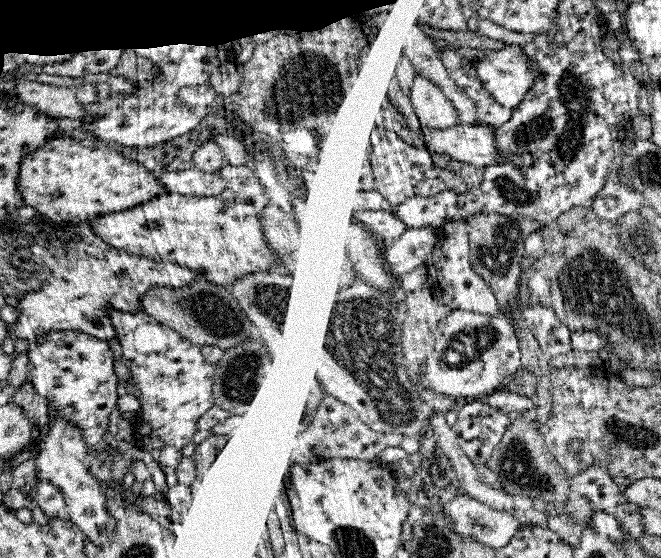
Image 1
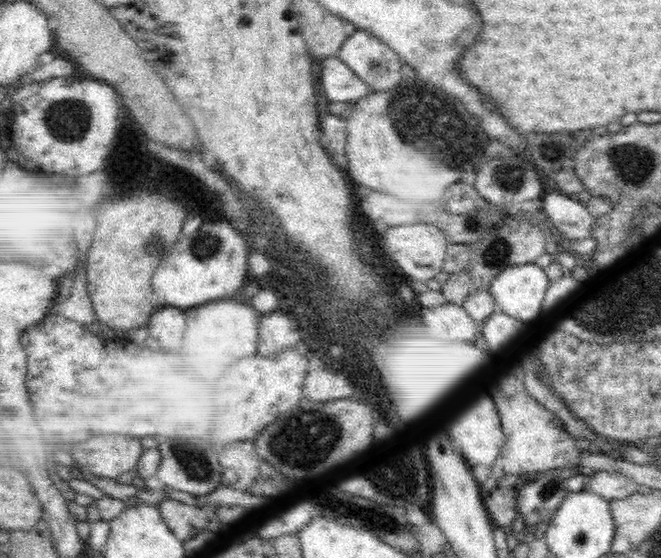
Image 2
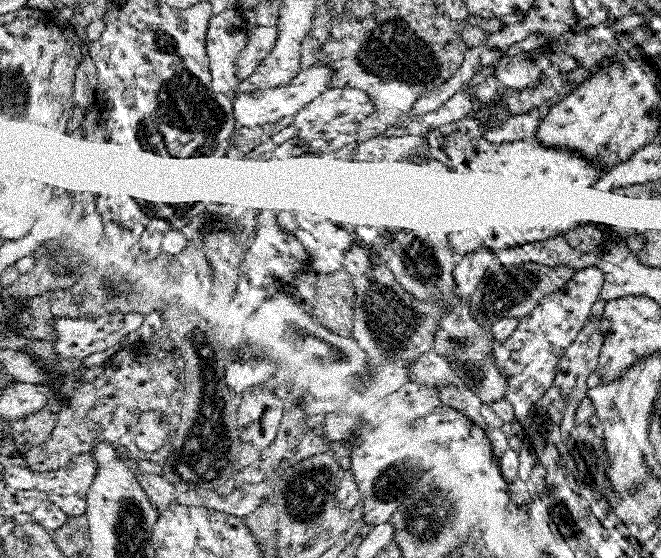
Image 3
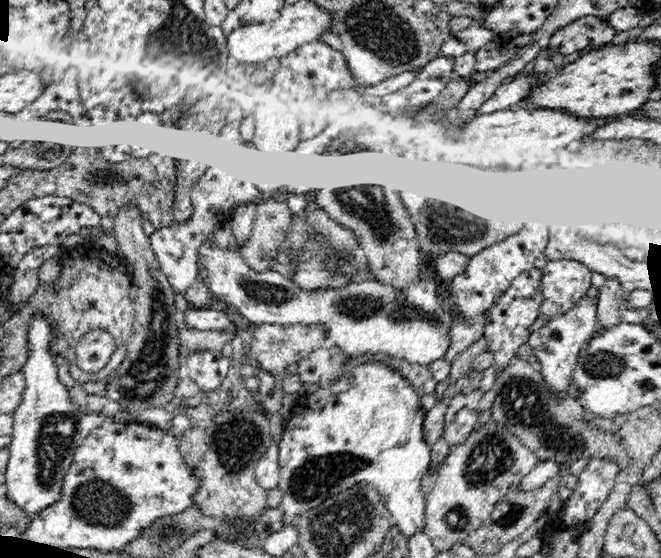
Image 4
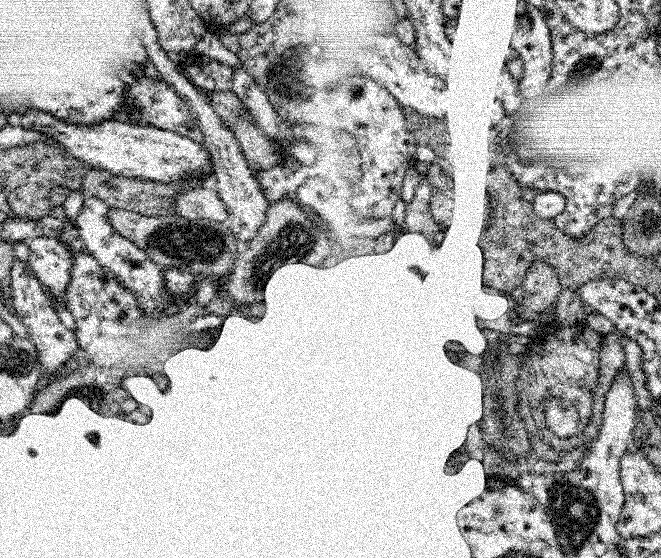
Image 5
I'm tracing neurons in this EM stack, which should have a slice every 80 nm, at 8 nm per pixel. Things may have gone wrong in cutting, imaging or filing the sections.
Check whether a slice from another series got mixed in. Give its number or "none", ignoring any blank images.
2

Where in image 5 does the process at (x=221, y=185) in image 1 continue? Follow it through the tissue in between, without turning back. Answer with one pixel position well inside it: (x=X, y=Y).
(x=159, y=107)

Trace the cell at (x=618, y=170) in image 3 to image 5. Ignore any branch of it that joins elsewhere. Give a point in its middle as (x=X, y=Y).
(x=10, y=137)

